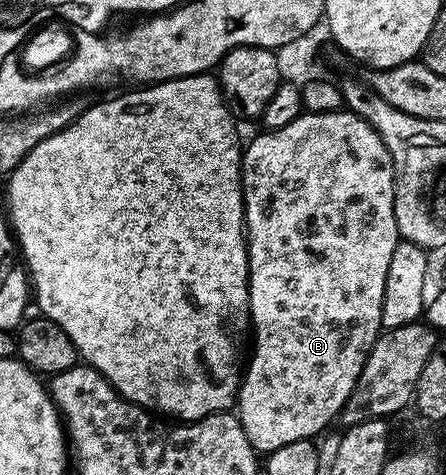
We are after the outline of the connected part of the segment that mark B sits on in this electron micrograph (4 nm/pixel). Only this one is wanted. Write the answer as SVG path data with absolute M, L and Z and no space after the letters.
M348 110L339 112L305 112L299 118L295 118L295 122L287 122L287 126L261 130L261 133L259 133L250 144L246 143L244 145L241 158L241 197L243 198L243 206L245 207L245 238L249 245L249 319L251 321L251 336L253 332L253 357L250 358L249 364L247 360L247 363L244 365L241 382L237 385L235 414L243 426L243 434L247 434L247 438L251 442L254 452L258 454L268 454L279 450L279 446L288 446L291 442L317 438L317 435L319 435L332 420L336 421L338 417L340 417L343 406L351 394L351 390L355 390L355 382L363 370L365 359L368 358L374 342L382 331L381 311L383 310L383 294L385 293L385 283L387 282L387 266L391 266L391 254L395 254L395 246L399 242L397 223L395 222L395 206L393 205L394 194L395 182L393 181L393 163L391 162L391 154L387 150L387 146L383 146L383 138L379 138L379 134L367 121L363 118L359 118L354 112Z

